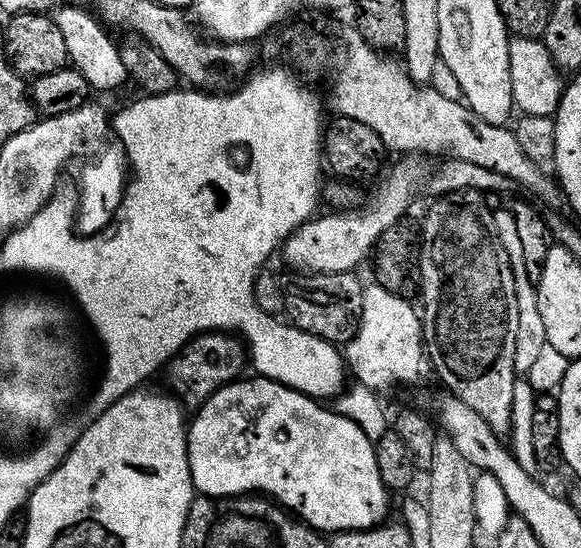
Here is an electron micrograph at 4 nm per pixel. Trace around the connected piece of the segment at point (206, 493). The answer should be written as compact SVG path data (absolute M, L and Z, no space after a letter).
M251 376L241 382L233 381L231 384L221 386L210 395L206 401L191 415L187 423L188 431L188 463L192 477L192 489L197 495L206 498L230 498L233 496L252 496L259 492L269 499L275 500L283 506L285 511L291 512L300 521L321 532L339 532L342 530L371 530L373 526L381 525L389 517L388 497L390 491L385 486L382 476L378 472L378 460L373 439L368 438L366 432L359 427L354 419L337 412L335 409L327 410L327 405L321 404L309 394L291 390L286 384L275 382L269 378Z

